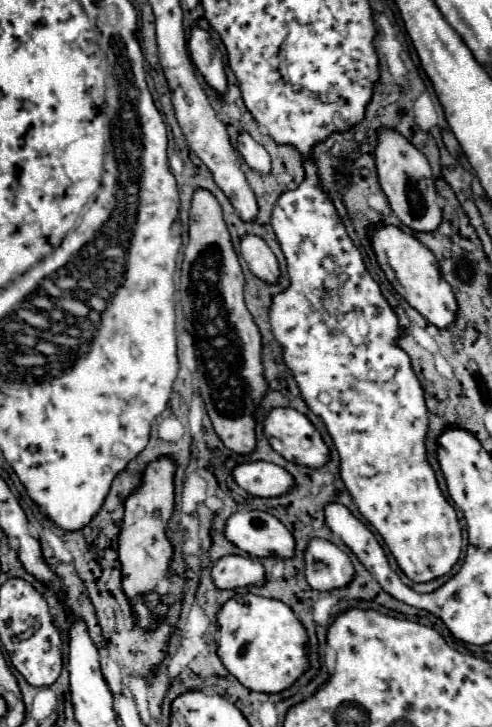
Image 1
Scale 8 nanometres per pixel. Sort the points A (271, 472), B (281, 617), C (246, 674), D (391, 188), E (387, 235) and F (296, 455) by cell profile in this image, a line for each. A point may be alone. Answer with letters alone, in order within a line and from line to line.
A
B C
D
E
F

